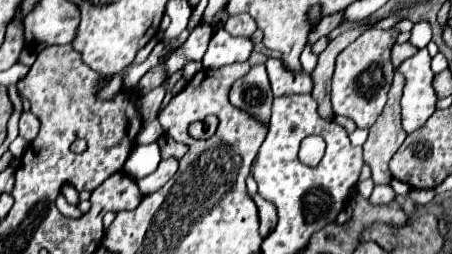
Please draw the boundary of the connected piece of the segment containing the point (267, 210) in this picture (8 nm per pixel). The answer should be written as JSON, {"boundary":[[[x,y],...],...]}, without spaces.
{"boundary":[[[256,194],[256,196],[254,196],[254,202],[256,202],[256,206],[258,206],[260,232],[262,232],[262,236],[268,236],[268,234],[274,230],[276,222],[278,222],[278,216],[276,216],[276,206],[274,206],[272,202],[264,200],[260,194]]]}

